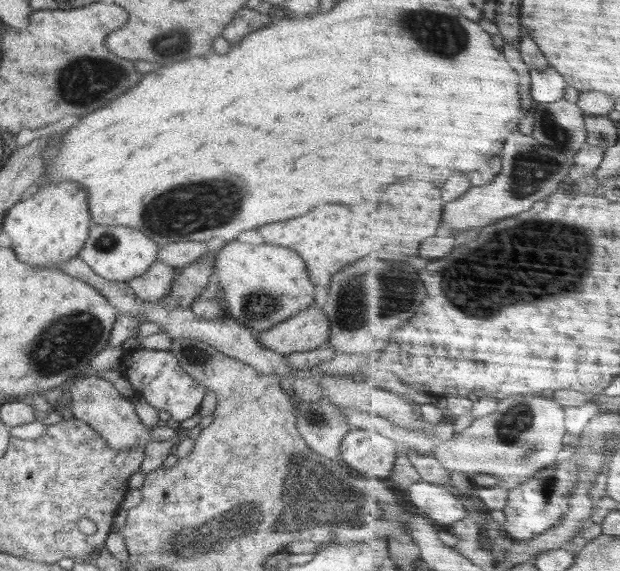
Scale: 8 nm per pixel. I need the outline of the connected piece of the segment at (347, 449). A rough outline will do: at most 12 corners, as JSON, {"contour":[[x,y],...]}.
{"contour":[[353,428],[339,446],[363,476],[393,474],[401,444],[379,430]]}

